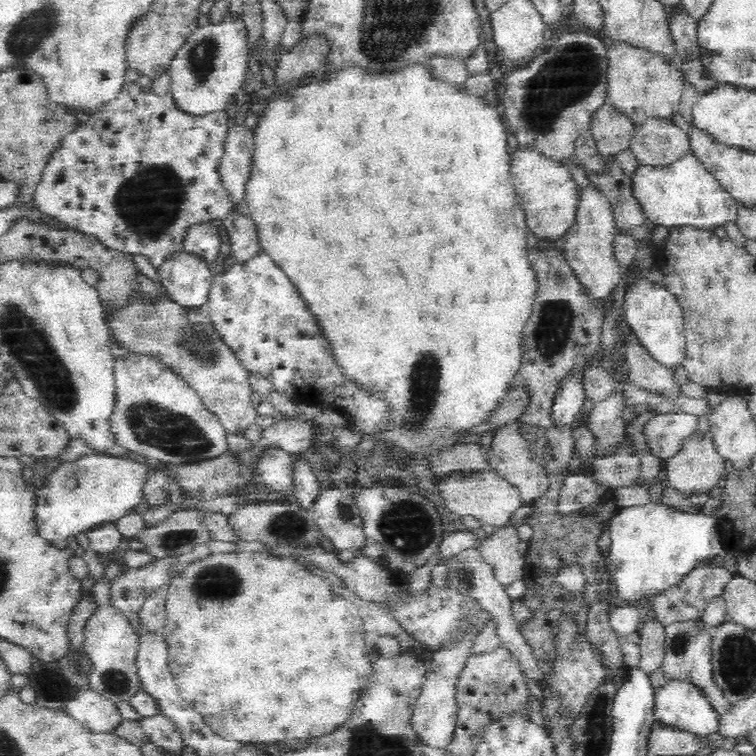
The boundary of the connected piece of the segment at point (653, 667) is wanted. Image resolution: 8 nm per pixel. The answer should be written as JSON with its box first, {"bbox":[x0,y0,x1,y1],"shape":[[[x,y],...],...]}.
{"bbox":[639,619,665,675],"shape":[[[658,619],[646,620],[639,627],[641,648],[640,671],[648,675],[660,673],[663,665],[665,624]]]}

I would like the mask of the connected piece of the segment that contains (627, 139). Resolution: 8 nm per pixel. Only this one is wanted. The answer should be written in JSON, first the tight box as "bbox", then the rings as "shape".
{"bbox":[589,104,636,160],"shape":[[[605,104],[594,113],[589,130],[596,139],[599,152],[605,160],[628,150],[636,124],[614,106]]]}

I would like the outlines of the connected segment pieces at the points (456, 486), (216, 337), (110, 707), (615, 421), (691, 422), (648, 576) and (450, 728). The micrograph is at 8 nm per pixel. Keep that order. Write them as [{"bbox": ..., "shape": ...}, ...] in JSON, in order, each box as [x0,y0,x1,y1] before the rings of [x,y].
[{"bbox":[438,467,522,526],"shape":[[[491,467],[476,471],[455,471],[438,479],[439,495],[456,516],[474,516],[481,524],[502,526],[522,506],[518,489],[502,479]]]},{"bbox":[104,288,259,435],"shape":[[[163,288],[159,291],[159,296],[147,300],[140,289],[135,289],[128,292],[128,296],[124,298],[122,304],[114,304],[114,306],[106,304],[104,324],[108,328],[111,342],[116,342],[118,346],[126,348],[129,353],[158,360],[196,392],[206,410],[218,417],[224,432],[234,435],[241,434],[247,426],[255,424],[256,418],[259,416],[257,406],[252,402],[254,390],[248,382],[248,376],[251,373],[226,344],[224,337],[216,331],[216,325],[210,319],[206,305],[194,306],[194,308],[182,306],[176,300],[172,300]]]},{"bbox":[64,690,123,734],"shape":[[[88,690],[80,692],[74,700],[70,700],[64,711],[89,732],[112,734],[123,721],[116,706],[117,704],[104,699],[95,691]]]},{"bbox":[585,392,625,460],"shape":[[[614,392],[606,400],[596,403],[585,418],[585,426],[594,437],[589,460],[612,456],[625,441],[625,421],[621,414],[623,404],[624,396]]]},{"bbox":[642,413,697,460],"shape":[[[663,413],[642,426],[642,439],[652,456],[668,460],[678,450],[678,444],[696,428],[697,416],[688,413]]]},{"bbox":[606,502,721,601],"shape":[[[646,502],[619,509],[608,518],[611,547],[606,556],[608,573],[613,573],[618,588],[619,598],[625,601],[642,599],[648,592],[660,592],[670,584],[678,584],[678,580],[696,564],[708,562],[721,552],[719,520],[712,514],[688,512],[663,502]]]},{"bbox":[410,638,473,749],"shape":[[[473,638],[462,641],[453,649],[446,651],[442,649],[433,653],[434,672],[428,676],[428,680],[423,684],[421,696],[414,707],[414,712],[410,720],[412,729],[418,736],[420,744],[433,749],[446,749],[448,742],[452,739],[456,722],[456,702],[455,683],[460,672],[464,669],[464,664],[469,660],[470,644]]]}]

